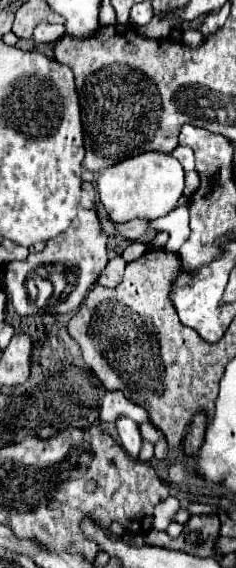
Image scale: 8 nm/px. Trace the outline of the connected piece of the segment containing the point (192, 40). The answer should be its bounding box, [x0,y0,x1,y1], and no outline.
[182,30,205,48]

